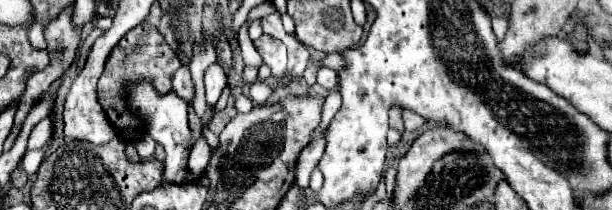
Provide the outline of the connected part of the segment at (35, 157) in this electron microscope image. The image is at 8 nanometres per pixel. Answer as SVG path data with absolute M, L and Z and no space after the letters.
M46 146L46 148L42 148L42 150L28 152L28 154L24 156L22 164L20 164L20 166L22 166L22 172L26 172L26 174L30 174L30 176L34 176L34 174L38 172L38 166L40 166L40 162L42 162L42 158L44 158L46 150L48 150L48 146Z

